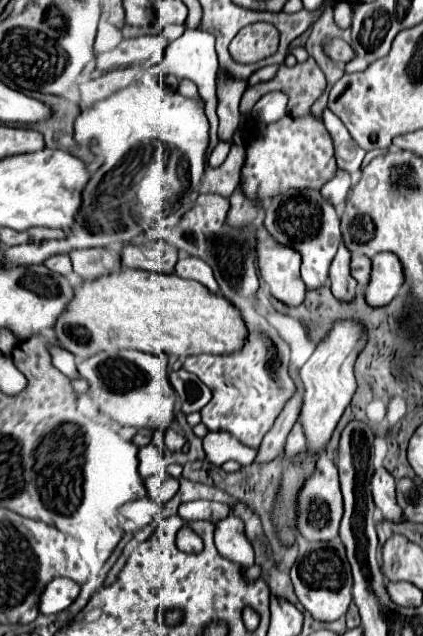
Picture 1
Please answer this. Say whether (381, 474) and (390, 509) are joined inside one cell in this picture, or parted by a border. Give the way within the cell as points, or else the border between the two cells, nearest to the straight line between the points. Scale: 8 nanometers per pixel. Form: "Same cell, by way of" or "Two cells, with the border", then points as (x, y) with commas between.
Same cell, by way of (385, 482), (384, 498)

